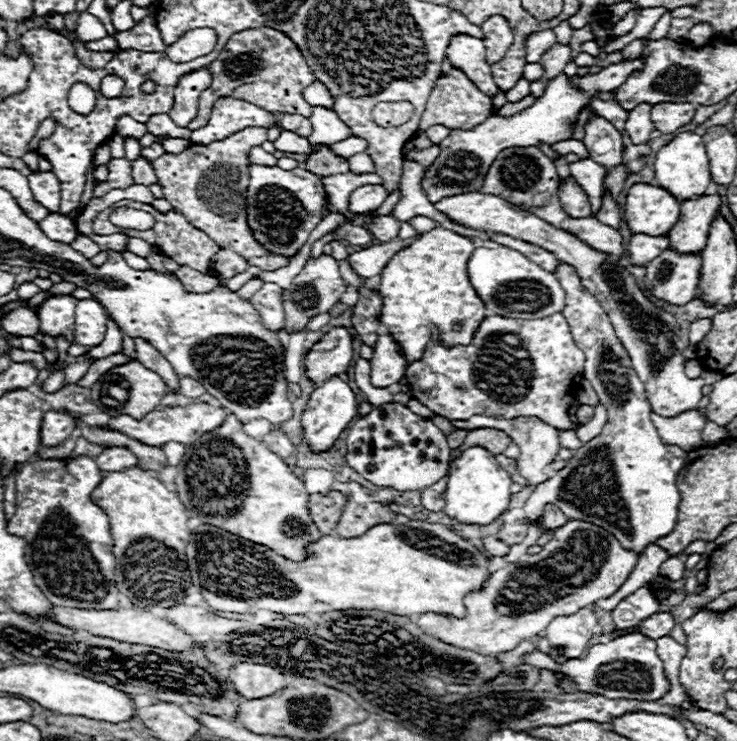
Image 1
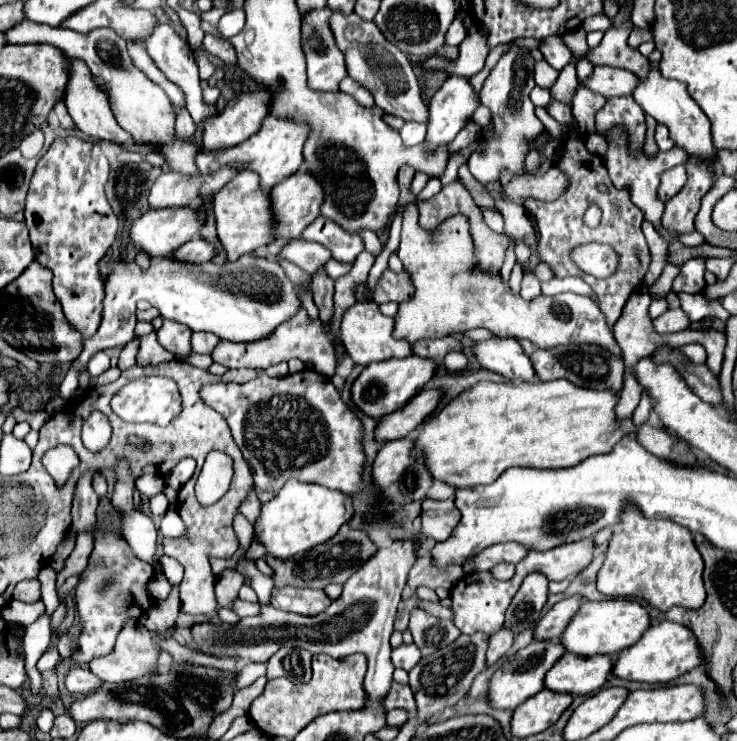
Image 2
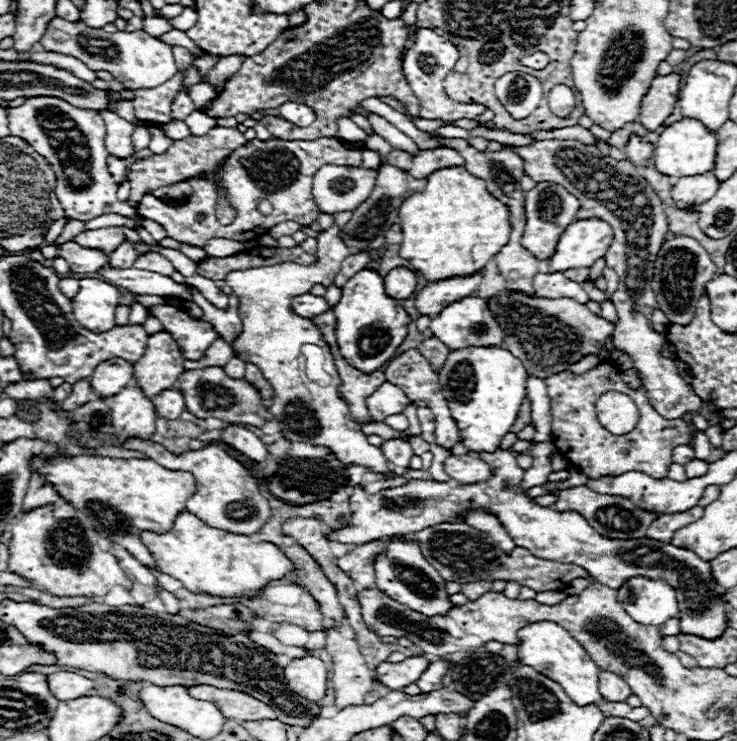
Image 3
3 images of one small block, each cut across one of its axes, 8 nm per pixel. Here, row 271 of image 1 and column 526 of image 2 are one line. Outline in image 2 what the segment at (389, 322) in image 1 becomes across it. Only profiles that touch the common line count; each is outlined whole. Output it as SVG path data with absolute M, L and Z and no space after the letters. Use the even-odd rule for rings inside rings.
M568 380L554 382L520 382L520 384L494 384L478 382L472 388L460 392L438 414L422 422L420 434L414 440L412 456L422 460L432 476L452 488L470 488L494 482L504 470L512 466L528 468L568 468L588 456L606 454L626 434L634 430L632 420L616 422L614 406L618 396L610 390L588 390L570 384Z

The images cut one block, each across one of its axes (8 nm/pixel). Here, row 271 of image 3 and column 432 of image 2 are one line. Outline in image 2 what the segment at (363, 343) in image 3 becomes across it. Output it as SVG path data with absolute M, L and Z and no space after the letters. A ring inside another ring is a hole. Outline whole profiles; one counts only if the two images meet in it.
M392 358L392 360L384 360L384 362L374 362L370 366L366 366L360 376L354 380L350 394L352 394L352 402L370 418L378 420L386 414L392 414L396 410L400 410L410 398L414 398L424 384L434 376L438 364L434 360L424 360L424 358Z

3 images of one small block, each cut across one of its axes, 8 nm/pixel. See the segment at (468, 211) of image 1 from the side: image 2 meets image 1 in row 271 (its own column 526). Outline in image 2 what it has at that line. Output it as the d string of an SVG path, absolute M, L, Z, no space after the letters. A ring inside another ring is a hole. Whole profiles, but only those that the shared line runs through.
M542 572L528 574L506 612L504 624L516 634L532 626L540 618L540 612L546 604L546 594L548 594L546 576L542 576Z

